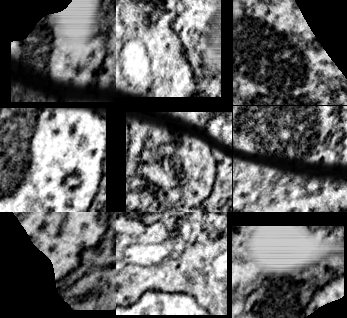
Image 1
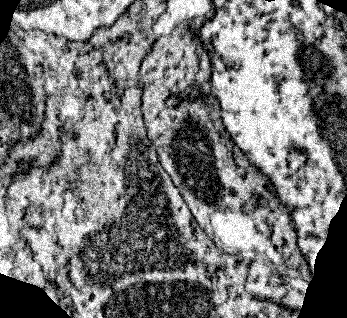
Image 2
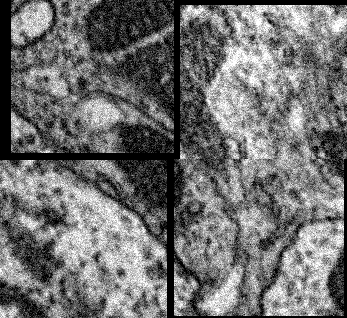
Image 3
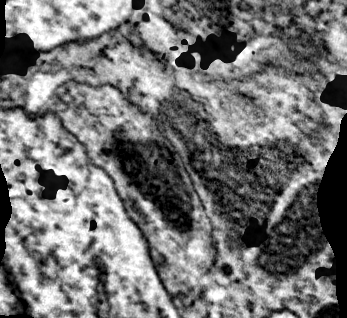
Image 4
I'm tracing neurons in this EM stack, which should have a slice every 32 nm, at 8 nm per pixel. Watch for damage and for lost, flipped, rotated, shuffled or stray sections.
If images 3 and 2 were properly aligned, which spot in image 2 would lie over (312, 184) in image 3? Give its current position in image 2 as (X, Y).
(57, 74)

